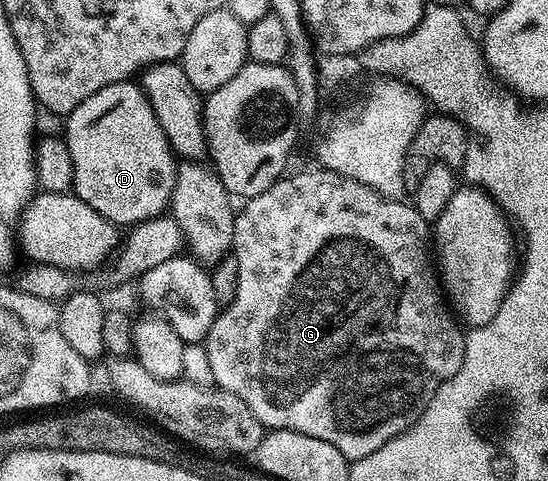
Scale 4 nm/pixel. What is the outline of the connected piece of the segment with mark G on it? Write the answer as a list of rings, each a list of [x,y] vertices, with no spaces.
[[[323,167],[315,168],[310,170],[309,173],[296,173],[293,177],[285,175],[280,180],[275,181],[270,187],[266,187],[266,191],[262,191],[262,195],[249,197],[241,204],[244,205],[241,209],[239,206],[236,213],[236,222],[234,223],[234,239],[232,240],[231,252],[231,256],[238,259],[238,291],[234,295],[232,302],[223,306],[217,312],[214,323],[210,327],[203,344],[206,347],[206,355],[210,355],[210,369],[215,388],[230,391],[230,395],[238,395],[238,399],[242,399],[242,403],[246,403],[246,407],[250,407],[250,411],[254,411],[254,415],[264,424],[265,430],[289,429],[290,431],[298,431],[302,435],[310,435],[314,439],[322,439],[326,443],[334,443],[334,447],[338,447],[338,451],[342,451],[344,458],[351,463],[362,459],[366,455],[374,455],[374,451],[378,451],[378,447],[390,443],[390,439],[394,439],[399,433],[404,433],[420,418],[422,411],[430,403],[434,391],[438,391],[438,387],[442,387],[442,383],[446,383],[446,379],[453,377],[458,371],[458,367],[462,367],[466,333],[458,324],[457,318],[454,316],[445,294],[442,292],[442,282],[437,270],[434,268],[433,254],[432,257],[428,254],[428,245],[430,249],[430,222],[422,219],[422,215],[418,215],[415,205],[404,199],[383,197],[378,191],[371,189],[370,186],[358,183],[346,175],[338,175],[334,171]]]

